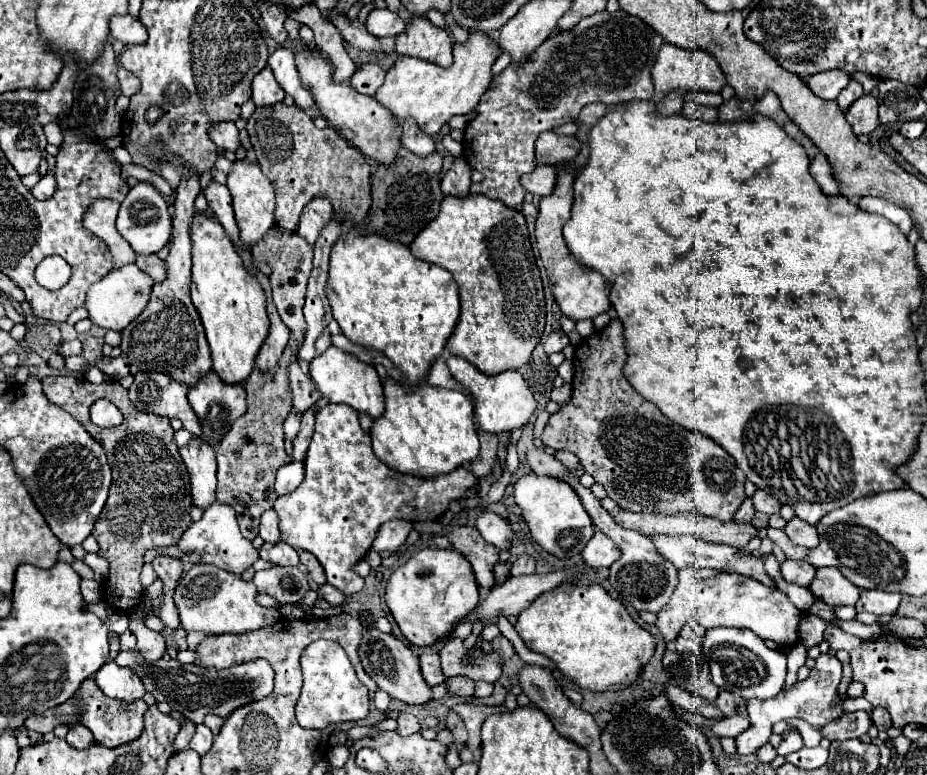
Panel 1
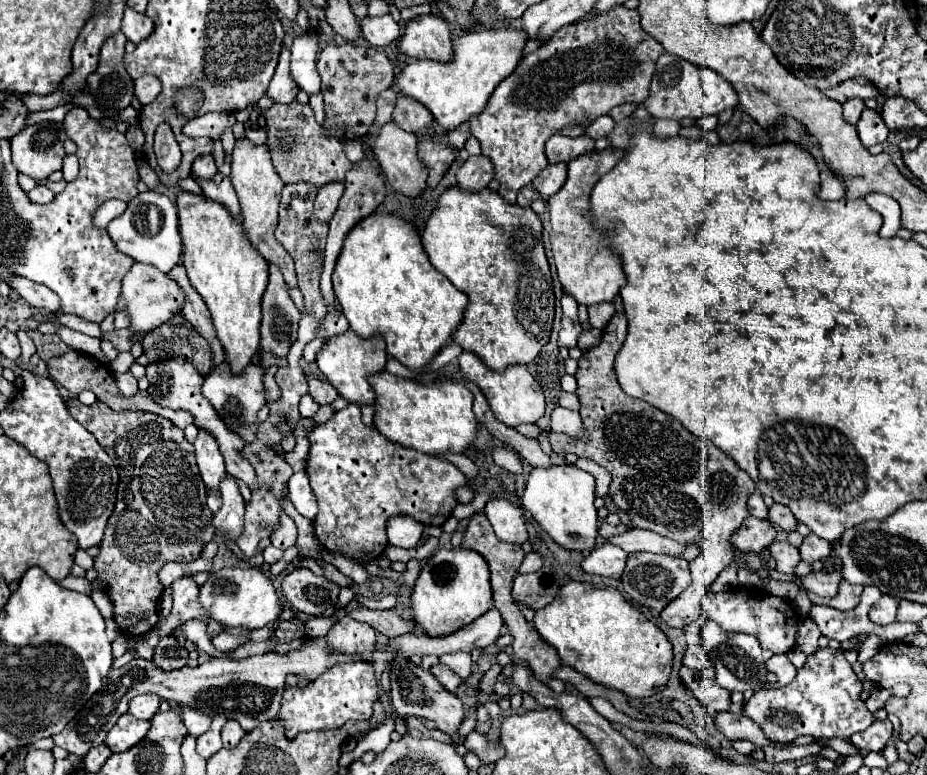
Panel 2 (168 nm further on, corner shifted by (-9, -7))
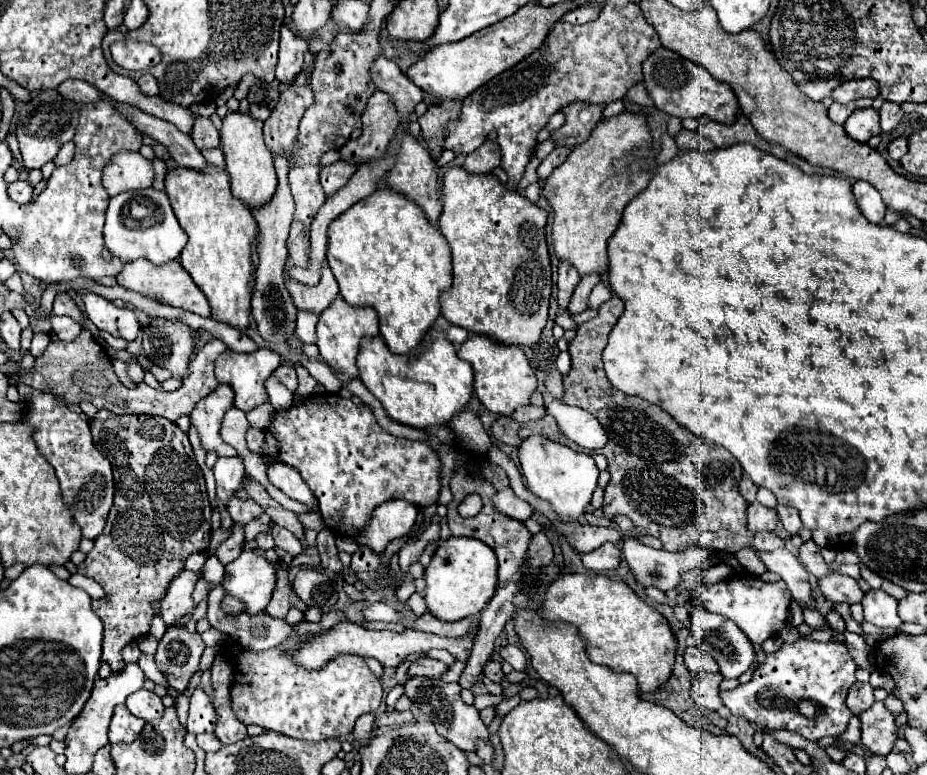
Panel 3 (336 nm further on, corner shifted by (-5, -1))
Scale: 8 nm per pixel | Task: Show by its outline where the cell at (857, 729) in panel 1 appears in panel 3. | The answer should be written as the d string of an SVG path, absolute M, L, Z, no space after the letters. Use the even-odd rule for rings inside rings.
M875 702L869 710L859 714L859 718L863 724L861 744L865 744L877 756L887 756L899 738L895 716L885 708L883 702Z

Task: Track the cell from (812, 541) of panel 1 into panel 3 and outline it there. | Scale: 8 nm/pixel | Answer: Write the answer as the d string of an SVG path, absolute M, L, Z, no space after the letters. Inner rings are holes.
M813 540L803 542L803 546L799 548L799 560L807 568L807 572L813 574L815 578L823 578L829 572L827 564L825 564L825 560L821 556L821 550L817 548L817 544Z

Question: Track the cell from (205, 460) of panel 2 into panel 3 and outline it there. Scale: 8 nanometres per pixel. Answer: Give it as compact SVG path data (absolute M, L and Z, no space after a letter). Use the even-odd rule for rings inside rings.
M217 386L213 394L207 394L191 412L191 422L199 432L201 444L207 452L217 452L219 456L237 456L235 448L225 444L219 436L221 420L225 412L233 406L233 388L231 386Z

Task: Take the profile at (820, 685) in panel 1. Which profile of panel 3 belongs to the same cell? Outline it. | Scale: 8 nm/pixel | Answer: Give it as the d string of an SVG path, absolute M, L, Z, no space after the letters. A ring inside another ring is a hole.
M799 638L791 644L785 642L777 652L765 654L763 664L755 670L747 684L723 690L719 696L735 716L743 716L767 730L789 730L811 742L819 742L825 736L839 736L847 730L853 714L847 708L845 698L855 682L855 670L857 666L843 644L835 640L813 642ZM805 700L809 700L815 710L815 716L811 714L811 718L799 712L799 704Z

